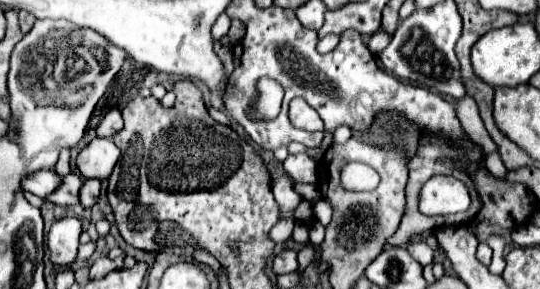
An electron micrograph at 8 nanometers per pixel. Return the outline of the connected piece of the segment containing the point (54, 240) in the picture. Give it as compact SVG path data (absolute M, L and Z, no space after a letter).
M76 217L58 219L48 233L48 249L50 261L56 265L70 265L76 259L78 237L80 237L80 221Z

